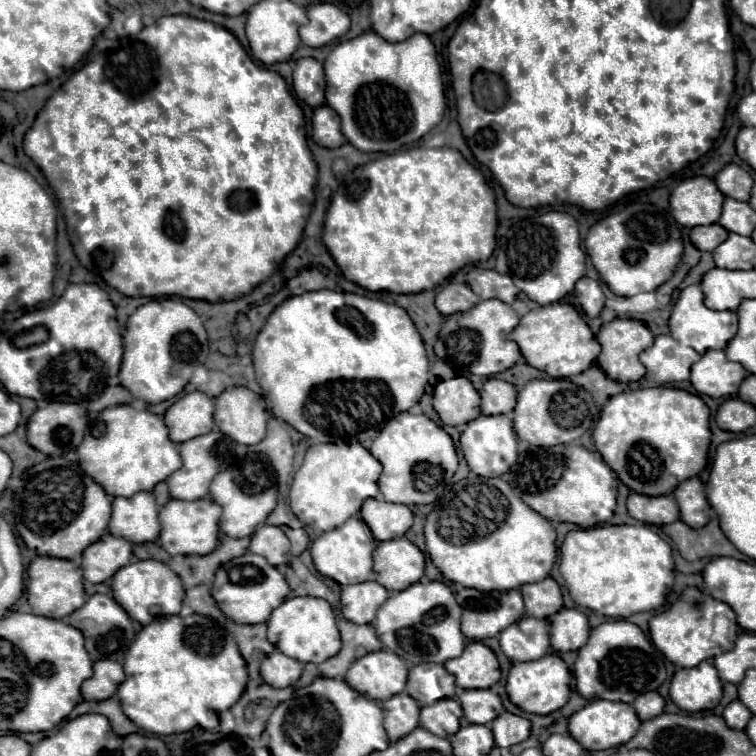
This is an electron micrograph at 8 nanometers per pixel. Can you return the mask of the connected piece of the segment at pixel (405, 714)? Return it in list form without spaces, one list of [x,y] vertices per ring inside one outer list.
[[[400,692],[382,704],[384,710],[384,728],[390,742],[404,738],[418,726],[420,706],[406,692]]]

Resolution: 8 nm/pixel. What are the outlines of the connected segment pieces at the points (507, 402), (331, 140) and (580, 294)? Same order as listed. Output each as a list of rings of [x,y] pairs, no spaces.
[[[488,378],[480,392],[482,414],[512,414],[516,402],[516,388],[504,380]]]
[[[318,106],[312,116],[312,140],[324,148],[340,148],[346,138],[340,132],[340,118],[330,106]]]
[[[580,278],[576,282],[576,288],[574,288],[574,296],[580,304],[580,308],[584,310],[584,314],[588,316],[598,316],[600,310],[604,308],[604,292],[600,288],[600,284],[592,278]]]

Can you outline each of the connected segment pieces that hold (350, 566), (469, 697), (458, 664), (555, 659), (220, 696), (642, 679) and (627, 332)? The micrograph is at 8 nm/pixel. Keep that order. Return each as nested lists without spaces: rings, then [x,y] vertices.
[[[354,516],[346,520],[342,526],[318,536],[310,546],[310,554],[312,554],[316,570],[322,576],[332,578],[344,586],[344,584],[358,584],[358,582],[366,582],[374,578],[374,570],[372,570],[374,548],[376,548],[376,540],[370,534],[370,528],[366,526],[366,522]]]
[[[464,690],[458,702],[470,724],[488,724],[504,710],[500,696],[492,690]]]
[[[470,642],[462,656],[444,664],[460,688],[490,688],[500,680],[500,666],[494,652],[482,642]]]
[[[556,654],[542,656],[534,662],[516,662],[510,668],[506,692],[510,696],[510,702],[516,704],[520,710],[530,714],[550,714],[560,710],[570,696],[570,670],[564,664],[564,660]]]
[[[192,614],[186,620],[182,616],[154,618],[154,622],[144,626],[130,644],[124,662],[124,674],[126,680],[118,686],[124,714],[136,726],[156,734],[178,734],[196,726],[206,730],[216,728],[218,712],[234,706],[246,688],[246,662],[240,656],[232,634],[212,618],[200,614]]]
[[[610,620],[592,628],[590,638],[574,662],[576,690],[582,698],[634,702],[644,692],[658,690],[666,678],[662,652],[646,638],[646,634],[628,620]]]
[[[616,318],[608,324],[602,324],[600,332],[596,334],[598,344],[602,346],[602,352],[598,354],[598,366],[608,374],[608,378],[616,382],[636,382],[646,374],[646,368],[642,362],[638,362],[638,354],[654,342],[654,334],[646,328],[640,320],[628,320],[628,318]]]

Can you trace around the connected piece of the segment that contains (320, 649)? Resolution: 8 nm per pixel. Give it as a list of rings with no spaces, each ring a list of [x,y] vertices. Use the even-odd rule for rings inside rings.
[[[298,596],[284,600],[268,620],[268,642],[298,662],[324,662],[342,648],[334,612],[322,598]]]

